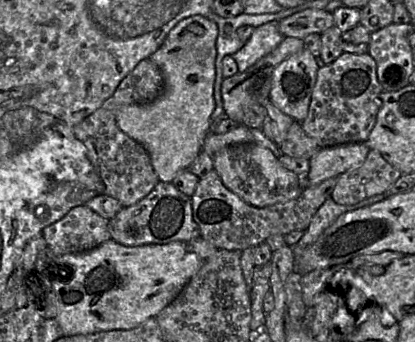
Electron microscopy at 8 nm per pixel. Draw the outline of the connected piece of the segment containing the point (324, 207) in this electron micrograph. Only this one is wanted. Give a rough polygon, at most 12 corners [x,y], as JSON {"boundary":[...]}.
{"boundary":[[377,194],[353,205],[328,197],[312,217],[292,247],[295,259],[315,243],[340,215],[384,200]]}

